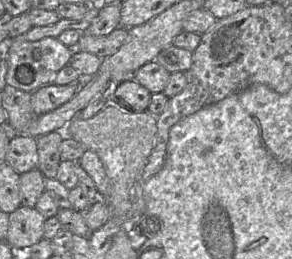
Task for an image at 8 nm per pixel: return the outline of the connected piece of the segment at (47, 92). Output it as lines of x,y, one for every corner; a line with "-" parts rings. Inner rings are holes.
81,77
66,85
46,84
31,92
31,106
37,115
52,111
69,101
81,87

